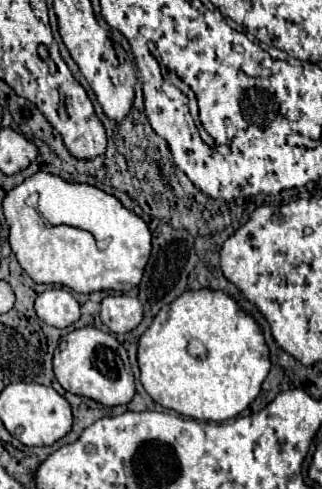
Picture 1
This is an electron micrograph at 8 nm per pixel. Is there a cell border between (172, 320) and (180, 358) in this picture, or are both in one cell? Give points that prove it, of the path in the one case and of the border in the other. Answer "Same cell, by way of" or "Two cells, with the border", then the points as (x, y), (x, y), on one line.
Same cell, by way of (173, 339)

